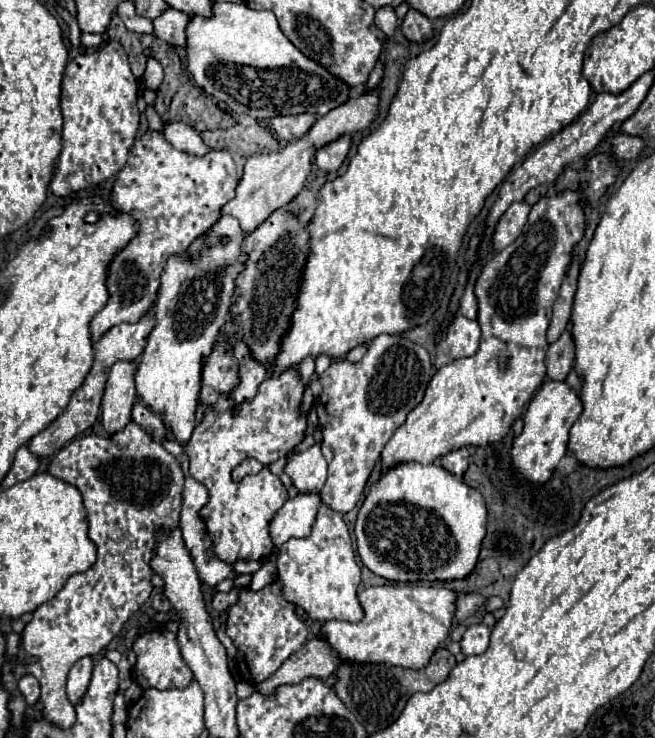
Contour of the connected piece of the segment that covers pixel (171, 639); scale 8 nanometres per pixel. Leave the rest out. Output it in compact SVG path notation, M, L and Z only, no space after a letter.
M146 631L140 639L136 639L132 651L136 653L136 665L134 665L134 679L142 687L154 687L154 689L184 689L192 681L192 671L182 659L178 635L172 631Z

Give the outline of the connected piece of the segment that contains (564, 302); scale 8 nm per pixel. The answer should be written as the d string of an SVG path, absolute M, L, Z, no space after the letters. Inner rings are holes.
M572 265L568 269L568 275L562 283L560 295L552 307L552 319L550 319L550 327L548 327L548 343L558 341L558 337L562 335L562 331L566 329L566 323L570 321L572 315L572 303L574 303L574 293L576 293L576 279L578 279L578 269Z

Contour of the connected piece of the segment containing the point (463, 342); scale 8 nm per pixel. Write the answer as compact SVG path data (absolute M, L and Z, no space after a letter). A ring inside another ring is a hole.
M458 315L446 335L444 335L444 341L450 349L450 357L452 359L460 359L460 357L470 357L476 353L478 349L478 343L480 343L480 327L476 321L470 321L462 315Z

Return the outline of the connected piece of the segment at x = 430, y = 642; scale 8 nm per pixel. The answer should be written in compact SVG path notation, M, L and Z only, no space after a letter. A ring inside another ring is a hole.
M386 583L368 587L358 595L364 609L362 621L328 621L322 627L324 639L340 651L342 661L348 659L358 663L386 663L422 669L428 665L438 645L450 635L458 599L458 593L452 589L422 583Z

